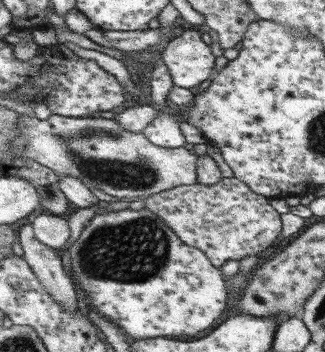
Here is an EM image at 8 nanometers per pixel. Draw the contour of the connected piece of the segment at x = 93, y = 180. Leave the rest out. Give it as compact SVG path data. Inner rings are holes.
M52 114L45 120L39 120L22 115L19 129L21 132L15 140L12 156L29 157L60 176L79 178L87 187L97 188L123 202L198 184L198 156L189 152L189 146L157 146L144 131L131 132L115 118L73 118Z

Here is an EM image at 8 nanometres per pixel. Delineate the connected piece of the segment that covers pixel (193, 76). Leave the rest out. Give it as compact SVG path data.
M197 30L178 33L163 49L162 58L175 84L183 88L195 88L215 75L215 54Z

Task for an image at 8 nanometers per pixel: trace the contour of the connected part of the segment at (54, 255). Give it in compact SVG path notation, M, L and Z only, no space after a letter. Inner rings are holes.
M25 224L20 228L20 240L25 260L39 276L41 284L49 290L49 294L55 298L65 311L75 313L79 306L77 290L71 277L67 276L63 258L56 248L42 244L36 237L33 224Z

